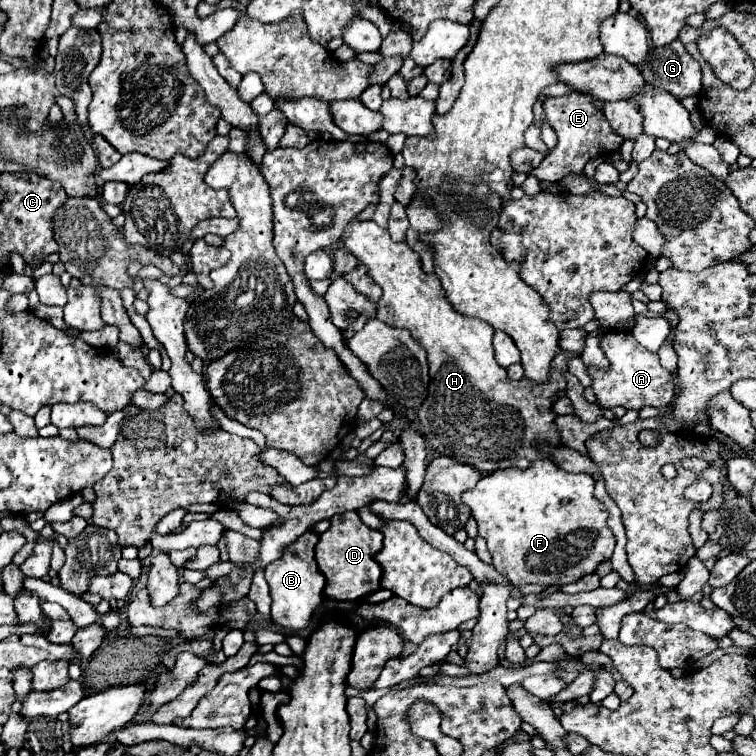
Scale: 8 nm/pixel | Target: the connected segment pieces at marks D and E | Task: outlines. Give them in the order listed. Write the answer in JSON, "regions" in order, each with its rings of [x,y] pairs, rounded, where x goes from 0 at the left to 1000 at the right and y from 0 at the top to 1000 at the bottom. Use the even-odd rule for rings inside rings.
{"regions":[[[[456,676],[438,684],[438,697],[425,705],[417,721],[417,742],[422,755],[433,766],[430,787],[443,795],[480,792],[504,779],[507,753],[496,742],[496,734],[507,726],[507,705],[488,700],[472,676]]],[[[761,123],[761,126],[747,126],[747,128],[726,128],[718,136],[718,147],[724,152],[724,160],[734,171],[734,176],[739,181],[739,189],[737,189],[734,197],[729,197],[721,205],[716,218],[702,226],[702,231],[708,231],[713,239],[737,242],[755,229],[766,231],[766,229],[771,229],[771,221],[779,210],[784,210],[795,202],[803,202],[803,200],[811,202],[824,189],[824,181],[819,181],[808,171],[798,147],[792,147],[792,134],[784,131],[782,126]]]]}

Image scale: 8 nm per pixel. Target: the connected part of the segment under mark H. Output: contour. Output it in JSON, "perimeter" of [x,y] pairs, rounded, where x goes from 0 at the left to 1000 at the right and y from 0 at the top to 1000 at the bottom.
{"perimeter":[[[470,287],[456,300],[446,327],[464,335],[467,340],[472,340],[472,345],[485,353],[485,364],[491,364],[491,369],[507,382],[499,419],[517,433],[541,435],[544,443],[565,464],[570,507],[567,507],[567,525],[560,530],[560,536],[554,541],[554,557],[557,557],[560,575],[573,589],[573,594],[589,604],[604,607],[607,612],[623,615],[642,628],[652,626],[657,620],[679,618],[679,615],[694,620],[697,615],[702,615],[702,610],[724,607],[724,602],[710,597],[708,591],[713,583],[729,583],[734,589],[739,586],[739,573],[734,570],[737,549],[729,544],[731,520],[739,515],[747,515],[747,507],[750,507],[747,491],[753,488],[750,480],[753,480],[753,475],[761,472],[761,467],[747,464],[747,462],[739,464],[739,470],[731,475],[734,485],[729,488],[729,507],[718,507],[718,509],[679,507],[671,499],[671,491],[665,485],[660,485],[652,472],[652,456],[649,456],[652,433],[639,425],[618,422],[615,417],[602,414],[602,409],[589,398],[589,385],[581,374],[581,366],[560,361],[554,340],[536,319],[522,321],[512,303],[501,300],[493,292],[475,292]]]}

